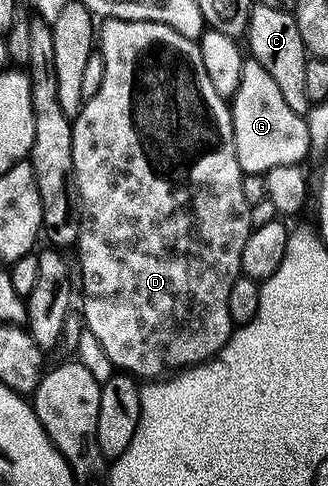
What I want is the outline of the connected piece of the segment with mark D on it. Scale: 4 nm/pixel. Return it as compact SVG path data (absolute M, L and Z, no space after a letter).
M108 18L102 23L97 42L105 60L105 80L101 80L99 87L86 99L82 112L73 122L75 184L79 188L85 219L85 229L80 233L77 243L79 270L83 273L83 318L87 321L86 329L100 341L105 356L116 371L126 372L139 380L159 380L176 368L190 368L210 362L231 342L233 323L229 316L229 292L233 292L233 284L237 284L243 274L245 244L249 244L253 229L253 207L245 200L245 175L241 160L237 160L231 108L228 99L223 98L217 88L213 88L205 72L205 60L201 60L198 42L185 40L181 32L165 24L126 22L117 18Z

